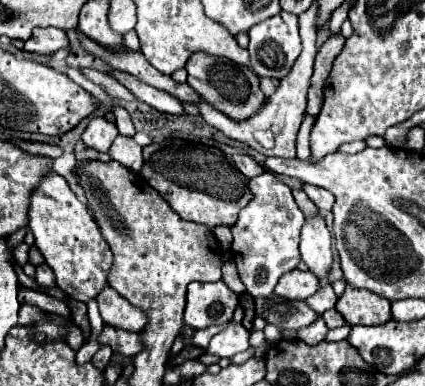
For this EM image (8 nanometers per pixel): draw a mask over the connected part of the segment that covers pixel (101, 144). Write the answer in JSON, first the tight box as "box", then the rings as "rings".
{"box":[83,118,117,152],"rings":[[[91,118],[87,130],[83,132],[83,144],[97,152],[107,152],[117,138],[117,126],[105,118]]]}

